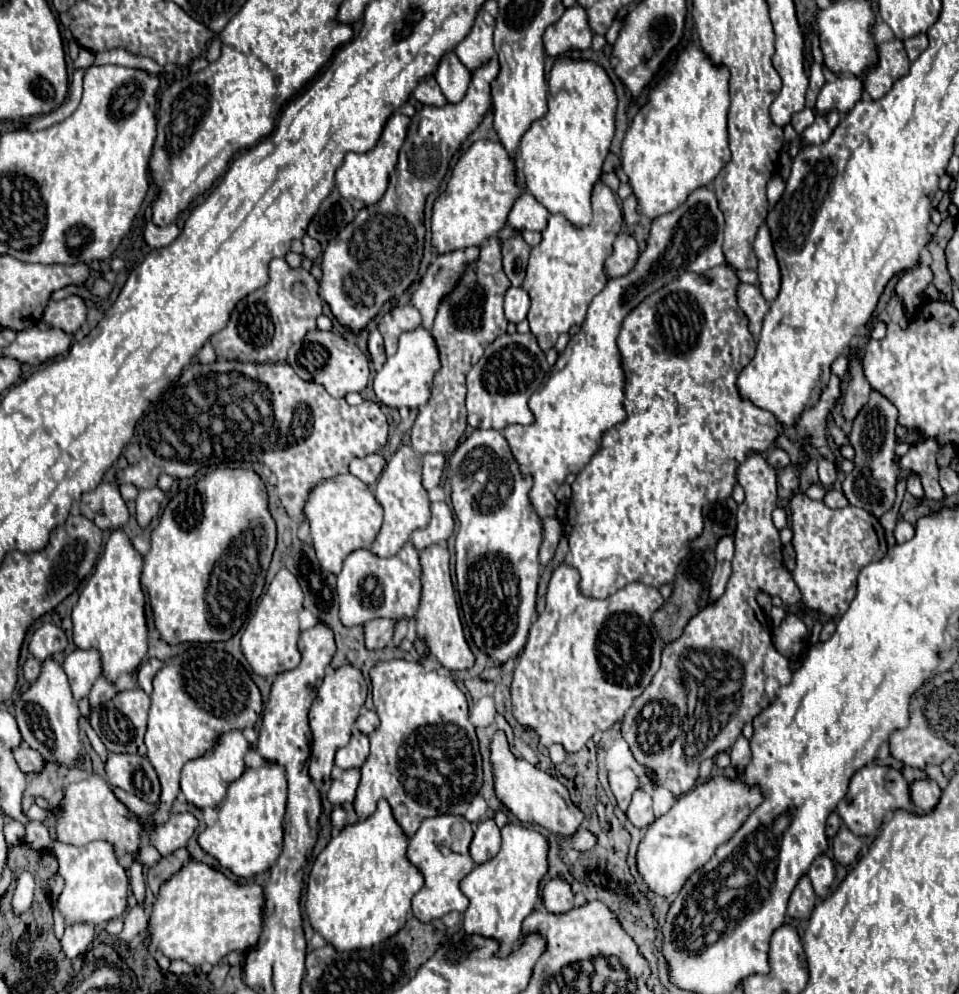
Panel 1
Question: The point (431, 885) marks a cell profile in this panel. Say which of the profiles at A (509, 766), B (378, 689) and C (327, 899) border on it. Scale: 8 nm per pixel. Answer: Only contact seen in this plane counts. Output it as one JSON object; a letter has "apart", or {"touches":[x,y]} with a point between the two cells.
{"A":"apart","B":{"touches":[434,816]},"C":{"touches":[417,868]}}

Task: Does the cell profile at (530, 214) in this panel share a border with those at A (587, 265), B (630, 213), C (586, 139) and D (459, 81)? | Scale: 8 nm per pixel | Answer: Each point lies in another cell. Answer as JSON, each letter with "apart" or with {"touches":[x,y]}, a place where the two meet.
{"A":{"touches":[546,224]},"B":"apart","C":{"touches":[538,200]},"D":"apart"}

